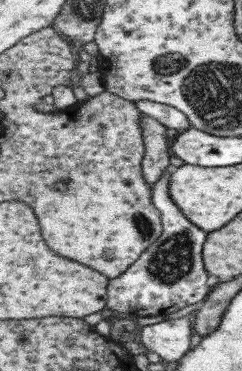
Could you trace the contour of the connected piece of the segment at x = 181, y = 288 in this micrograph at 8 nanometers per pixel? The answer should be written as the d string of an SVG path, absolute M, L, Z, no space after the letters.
M169 165L169 171L163 175L152 191L152 201L162 213L164 225L163 235L147 252L142 253L139 260L127 269L121 277L109 281L108 296L110 311L133 313L136 316L169 315L177 313L187 305L195 305L211 293L209 287L209 272L204 262L204 245L208 233L195 225L169 194L169 182L173 176L174 167Z

